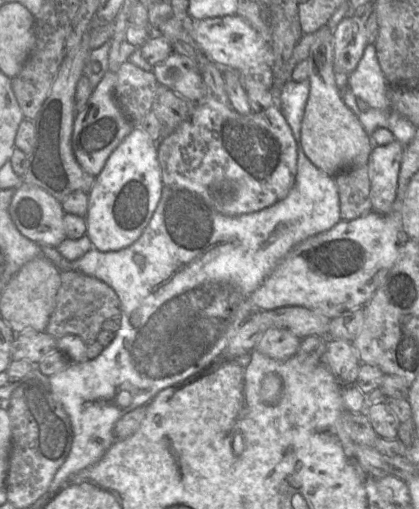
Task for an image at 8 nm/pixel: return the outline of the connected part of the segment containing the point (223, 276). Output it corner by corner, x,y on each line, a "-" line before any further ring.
308,79
302,82
289,80
278,91
274,91
276,93
276,104
286,119
297,146
297,168
295,182
289,194
283,200
254,213
230,217
215,211
213,208
208,206
199,195
193,192
163,185
162,195
156,210
154,211
148,225
144,229
141,236
133,244
124,249
110,252
101,252
95,248
92,248
79,259
70,261
72,270
93,276
109,285
115,291
121,304
120,327
119,330
115,333
113,341
103,349
102,353
98,357
92,360
87,360
83,363
72,363
65,370
49,376
52,394
54,398
62,404
64,410
68,414
73,430
73,442
70,453
67,456
65,462
55,474
49,487
49,491
57,491
60,485
71,475
96,464
102,459
110,446
116,440
120,440
115,438
113,428
115,423
123,415
142,405
147,405
163,389
197,375
203,369
205,369
215,358
224,353
231,337
255,311
251,302
252,293
261,285
261,283
277,266
277,264
297,244
311,236
328,231
341,221
338,188
334,177
322,172
315,165
313,165
311,161
306,157
301,145
302,119
309,97
309,91
310,83

